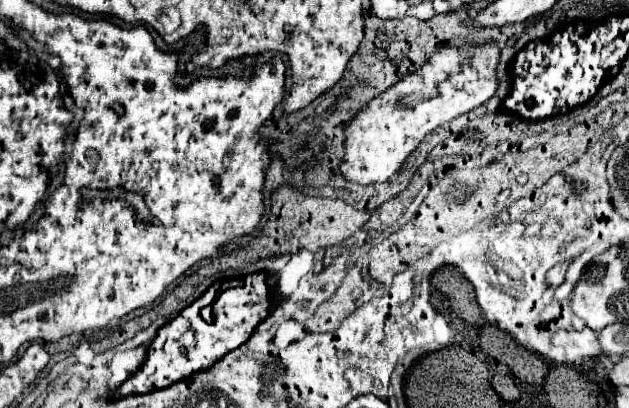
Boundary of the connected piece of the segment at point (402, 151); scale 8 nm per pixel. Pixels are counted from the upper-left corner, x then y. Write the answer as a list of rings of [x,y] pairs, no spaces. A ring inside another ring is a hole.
[[[488,41],[470,47],[468,53],[468,57],[446,57],[446,47],[442,47],[414,73],[368,101],[362,111],[344,125],[344,157],[338,165],[340,175],[358,185],[384,183],[404,165],[410,151],[414,151],[430,131],[486,103],[498,89],[496,67],[500,47]]]

